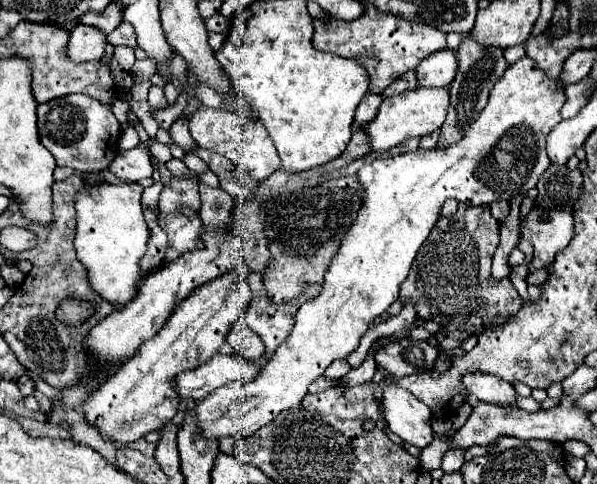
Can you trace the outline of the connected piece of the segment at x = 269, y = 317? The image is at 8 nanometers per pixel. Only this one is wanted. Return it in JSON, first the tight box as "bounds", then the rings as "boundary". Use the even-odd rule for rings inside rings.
{"bounds":[246,272,320,364],"boundary":[[[250,272],[248,284],[250,284],[254,296],[252,296],[252,302],[246,308],[246,320],[248,320],[248,326],[262,338],[262,342],[266,346],[266,358],[256,360],[256,364],[266,364],[266,360],[274,354],[274,350],[292,332],[294,314],[300,308],[300,304],[318,296],[320,286],[310,284],[298,298],[294,298],[286,304],[270,304],[260,272],[256,272],[256,274]]]}

